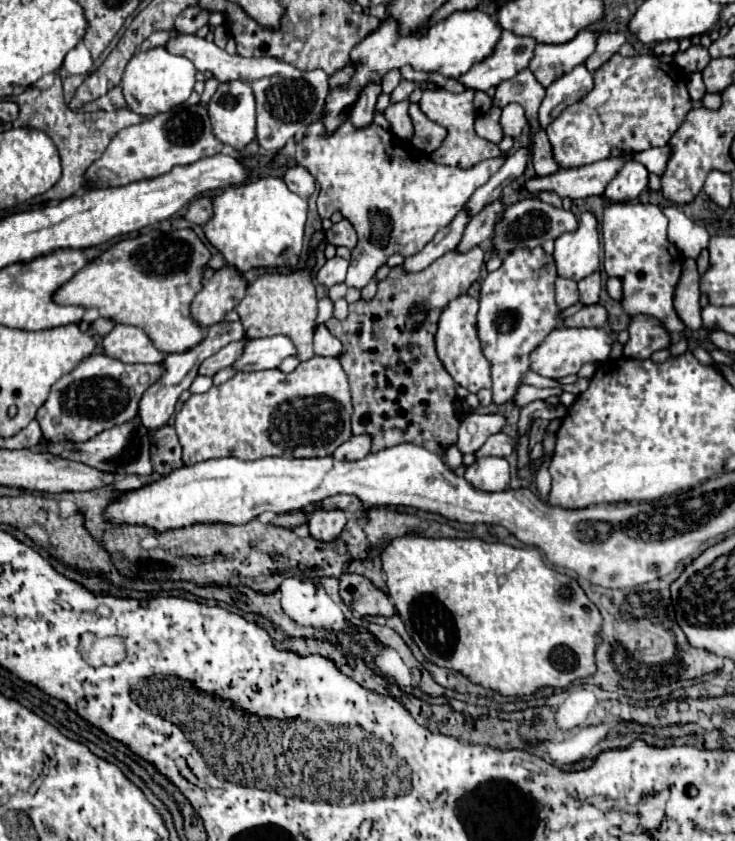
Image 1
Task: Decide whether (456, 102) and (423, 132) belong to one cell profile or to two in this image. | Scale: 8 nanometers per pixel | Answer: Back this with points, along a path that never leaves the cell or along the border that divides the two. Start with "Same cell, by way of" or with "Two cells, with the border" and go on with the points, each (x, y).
Two cells, with the border (418, 104), (422, 113), (430, 121), (434, 121), (434, 123), (438, 123), (438, 125), (447, 129), (444, 142), (436, 151), (430, 153), (430, 156)

